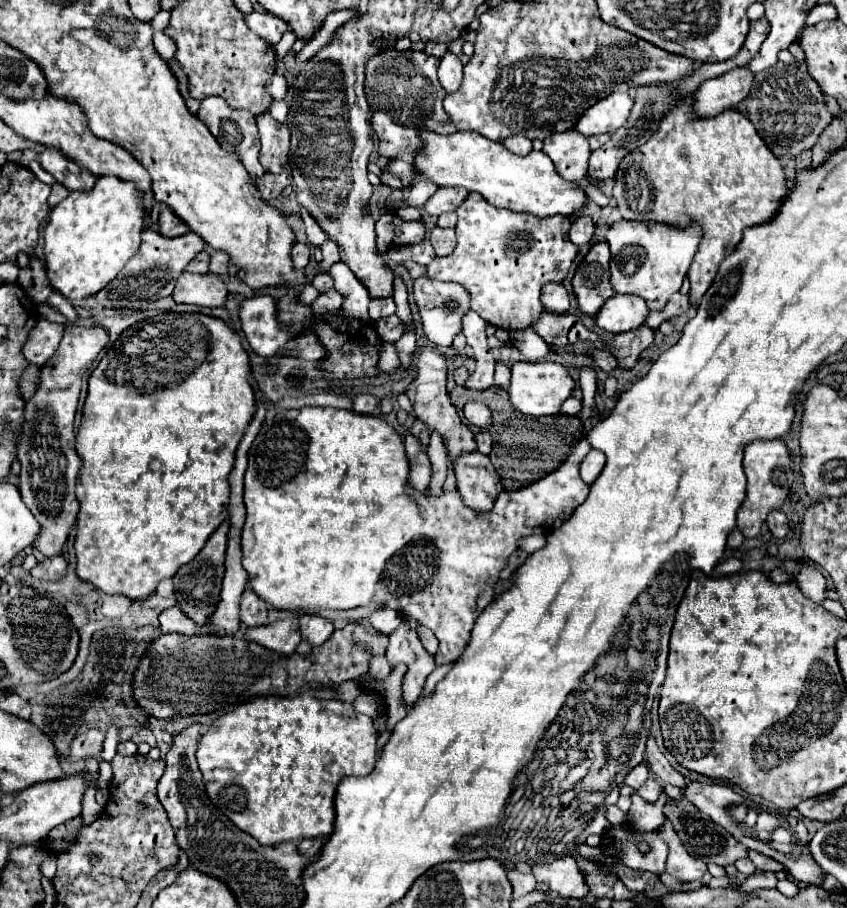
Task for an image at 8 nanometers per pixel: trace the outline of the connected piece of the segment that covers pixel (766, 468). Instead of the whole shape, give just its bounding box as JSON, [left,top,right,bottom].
[737,440,795,538]

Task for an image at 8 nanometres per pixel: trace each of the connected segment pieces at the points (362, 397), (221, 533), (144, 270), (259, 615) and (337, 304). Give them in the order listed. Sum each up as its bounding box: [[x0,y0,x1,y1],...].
[[353,394,379,414],[175,522,229,626],[95,228,205,310],[241,588,269,626],[311,290,343,316]]

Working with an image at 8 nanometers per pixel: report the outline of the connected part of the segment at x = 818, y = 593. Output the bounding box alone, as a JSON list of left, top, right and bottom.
[795,566,827,604]

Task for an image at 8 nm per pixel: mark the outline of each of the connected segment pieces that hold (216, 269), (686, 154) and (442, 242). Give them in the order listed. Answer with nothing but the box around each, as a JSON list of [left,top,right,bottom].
[[209,250,229,276],[613,98,787,306],[429,226,455,256]]

